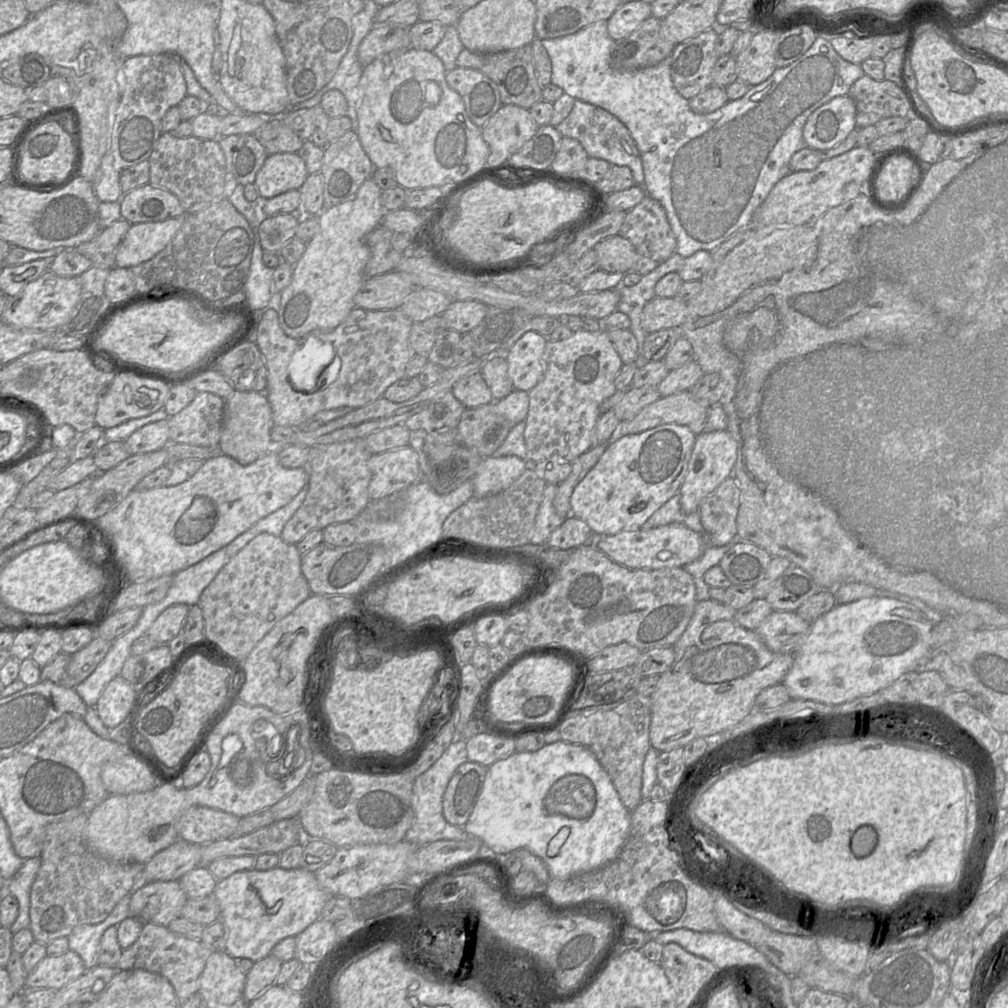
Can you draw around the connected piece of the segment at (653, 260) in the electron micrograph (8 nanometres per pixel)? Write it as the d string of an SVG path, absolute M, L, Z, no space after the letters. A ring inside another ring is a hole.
M646 195L634 208L626 212L619 235L628 239L637 251L637 262L631 272L646 275L669 259L677 251L677 241L668 222L663 206Z

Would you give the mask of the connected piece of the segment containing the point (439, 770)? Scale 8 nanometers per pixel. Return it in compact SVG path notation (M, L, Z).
M457 737L442 756L423 774L415 778L412 790L414 822L404 840L416 846L424 846L438 840L467 840L470 836L463 827L450 824L443 815L443 795L456 769L468 761L466 741Z

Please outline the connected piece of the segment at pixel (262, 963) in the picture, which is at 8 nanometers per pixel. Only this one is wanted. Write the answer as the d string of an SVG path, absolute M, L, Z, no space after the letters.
M273 955L255 962L246 974L246 984L244 988L244 998L247 1003L253 1001L263 991L275 984L275 980L280 972L282 963Z

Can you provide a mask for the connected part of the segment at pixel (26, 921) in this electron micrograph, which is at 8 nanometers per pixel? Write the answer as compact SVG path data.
M27 858L14 877L6 883L6 893L13 895L19 906L18 917L9 928L12 934L30 927L30 891L39 868L39 858Z

